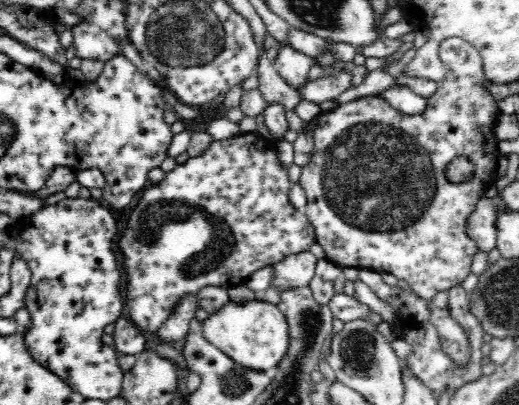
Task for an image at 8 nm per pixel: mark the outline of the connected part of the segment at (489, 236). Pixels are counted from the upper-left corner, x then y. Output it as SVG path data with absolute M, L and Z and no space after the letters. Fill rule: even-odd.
M485 196L481 197L475 206L475 210L469 214L465 224L465 232L473 239L481 250L489 252L497 246L495 234L495 204L493 200Z

